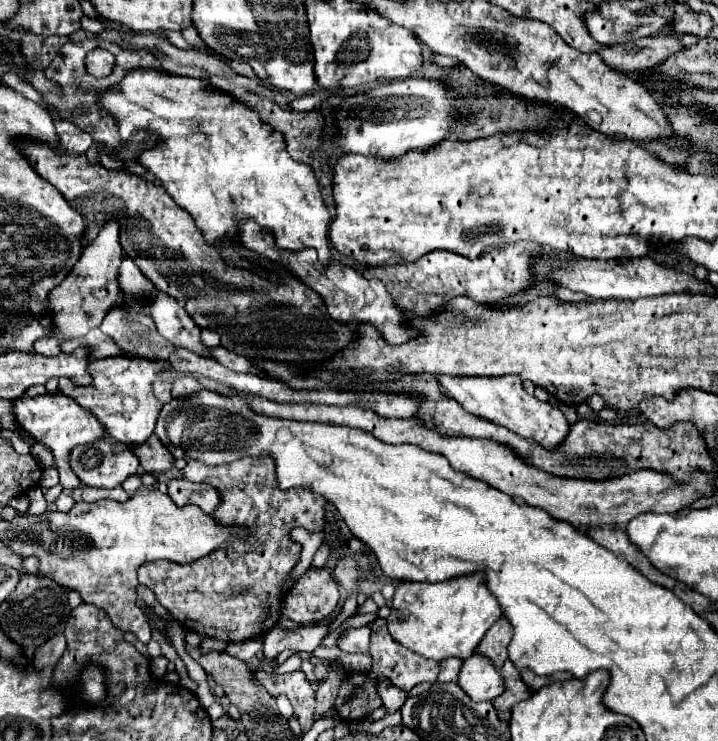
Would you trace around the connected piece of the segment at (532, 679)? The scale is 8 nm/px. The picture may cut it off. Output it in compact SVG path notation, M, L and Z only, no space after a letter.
M522 670L522 680L524 680L532 690L540 690L542 686L550 684L550 678L548 678L548 676L536 676L536 674L528 672L528 670Z

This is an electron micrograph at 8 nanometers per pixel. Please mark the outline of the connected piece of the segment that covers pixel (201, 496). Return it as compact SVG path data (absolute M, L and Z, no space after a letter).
M170 480L168 482L168 496L178 504L196 504L204 512L214 512L218 504L222 502L222 494L216 488L210 488L210 484L202 482L190 482L190 480Z

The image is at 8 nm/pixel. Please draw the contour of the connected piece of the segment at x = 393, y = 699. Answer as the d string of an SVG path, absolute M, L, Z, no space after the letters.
M382 684L382 704L388 708L388 712L394 712L394 710L402 708L406 696L408 694L398 692L398 688L394 688L390 684Z

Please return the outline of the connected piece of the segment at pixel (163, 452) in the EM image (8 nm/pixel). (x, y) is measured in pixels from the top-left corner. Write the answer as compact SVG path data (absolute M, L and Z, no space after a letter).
M150 436L150 440L146 440L146 444L134 448L132 452L138 456L140 466L146 472L166 472L166 470L174 468L176 458L168 452L166 446L160 444L160 440L156 436Z

